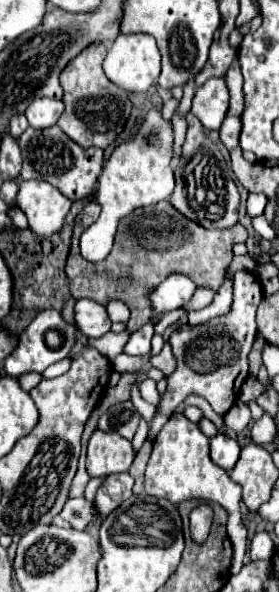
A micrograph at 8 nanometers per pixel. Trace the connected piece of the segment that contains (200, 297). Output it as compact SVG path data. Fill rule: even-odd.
M196 288L196 294L194 294L194 300L190 300L190 304L186 304L186 312L190 310L200 310L204 306L208 306L214 298L214 290L208 290L208 288Z

